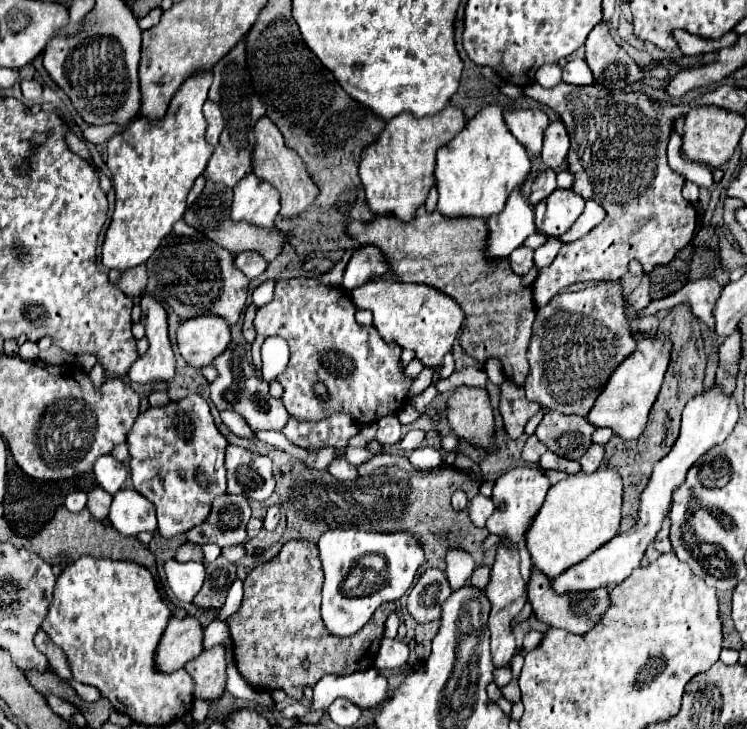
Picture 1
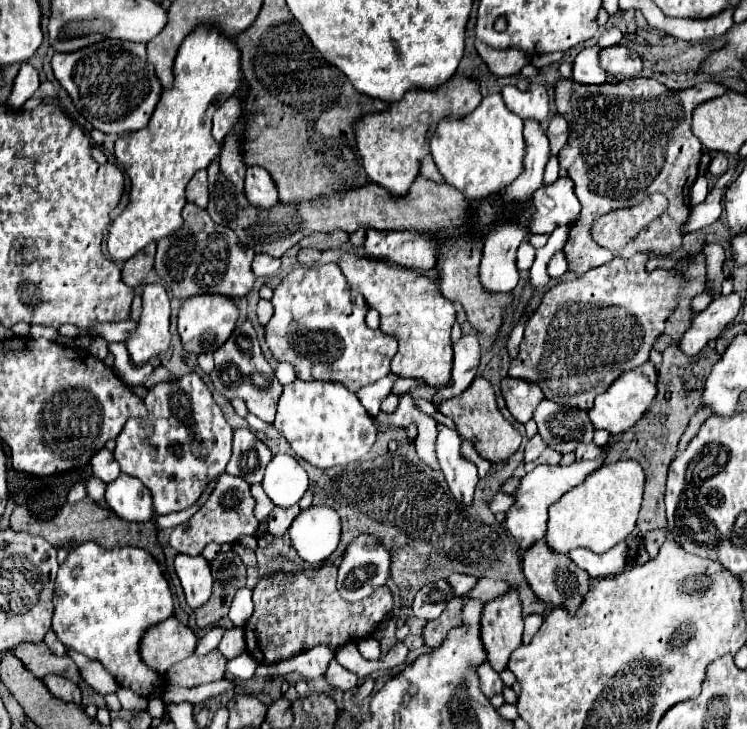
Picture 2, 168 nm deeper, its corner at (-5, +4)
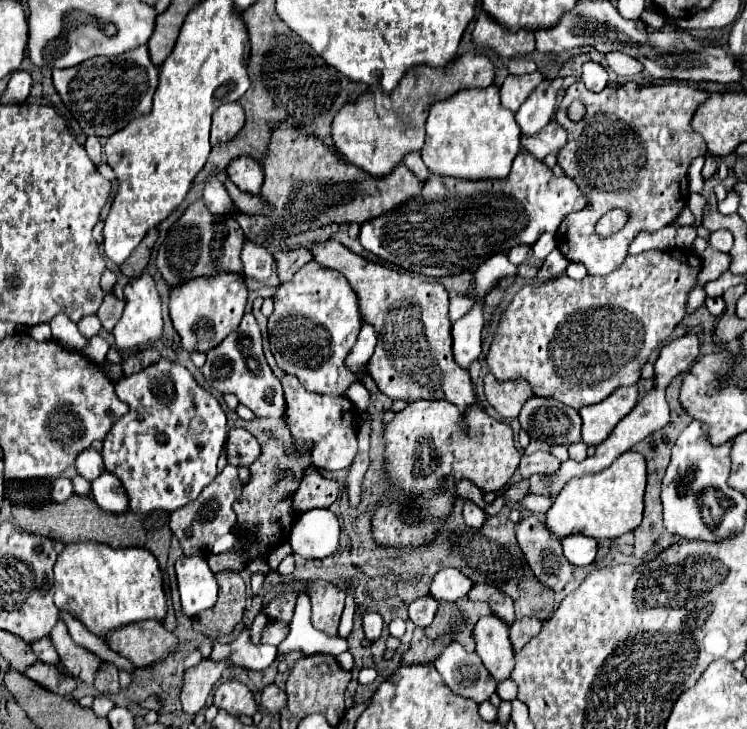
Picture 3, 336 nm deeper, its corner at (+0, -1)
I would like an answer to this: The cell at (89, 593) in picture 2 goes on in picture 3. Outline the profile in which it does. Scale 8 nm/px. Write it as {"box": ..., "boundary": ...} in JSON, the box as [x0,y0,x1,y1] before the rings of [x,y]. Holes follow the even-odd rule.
{"box":[54,542,166,642],"boundary":[[[76,542],[64,548],[62,554],[58,554],[58,560],[54,564],[54,602],[56,608],[62,612],[72,614],[76,620],[80,620],[88,632],[92,632],[96,638],[106,642],[106,636],[122,626],[128,626],[132,622],[142,620],[164,620],[166,616],[166,594],[162,586],[162,574],[158,568],[156,558],[144,550],[144,548],[110,548],[106,544],[98,542]]]}

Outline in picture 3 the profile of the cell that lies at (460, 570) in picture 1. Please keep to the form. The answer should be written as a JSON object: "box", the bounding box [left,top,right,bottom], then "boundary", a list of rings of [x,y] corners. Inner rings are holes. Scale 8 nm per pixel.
{"box":[430,568,474,602],"boundary":[[[444,568],[434,576],[434,582],[430,586],[430,594],[436,596],[438,600],[454,602],[454,600],[464,598],[472,586],[474,586],[474,582],[470,578],[466,578],[464,574],[460,574],[460,570]]]}

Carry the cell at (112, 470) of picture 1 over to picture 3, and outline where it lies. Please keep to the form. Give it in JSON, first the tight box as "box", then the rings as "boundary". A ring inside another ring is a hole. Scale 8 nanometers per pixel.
{"box":[76,448,106,482],"boundary":[[[88,448],[76,458],[76,470],[80,476],[84,476],[86,480],[92,482],[106,470],[106,466],[104,466],[100,452],[96,452],[94,448]]]}

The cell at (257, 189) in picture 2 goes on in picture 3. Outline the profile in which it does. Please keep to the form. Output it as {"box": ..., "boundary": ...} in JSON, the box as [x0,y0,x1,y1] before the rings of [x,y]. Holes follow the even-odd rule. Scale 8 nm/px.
{"box":[228,156,264,194],"boundary":[[[240,156],[236,160],[230,162],[228,166],[228,176],[232,176],[232,182],[248,192],[248,194],[260,194],[260,188],[264,184],[264,172],[258,166],[256,160],[252,160],[250,156]]]}

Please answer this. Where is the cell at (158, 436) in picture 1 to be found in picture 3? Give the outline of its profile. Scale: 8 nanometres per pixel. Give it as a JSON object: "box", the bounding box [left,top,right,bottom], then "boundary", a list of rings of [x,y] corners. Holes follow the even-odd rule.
{"box":[102,360,226,512],"boundary":[[[160,360],[158,364],[134,374],[124,376],[116,384],[116,394],[130,406],[130,412],[124,418],[118,418],[112,426],[112,432],[104,440],[102,458],[106,470],[120,478],[132,512],[152,512],[166,510],[174,512],[188,502],[194,502],[198,494],[216,478],[216,462],[226,444],[226,414],[218,400],[196,384],[192,374],[178,364]]]}

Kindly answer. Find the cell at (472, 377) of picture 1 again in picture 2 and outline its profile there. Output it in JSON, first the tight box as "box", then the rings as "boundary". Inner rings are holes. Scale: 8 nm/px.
{"box":[391,378,424,395],"boundary":[[[398,378],[393,385],[391,393],[401,395],[408,392],[410,389],[423,384],[424,383],[419,380]]]}

